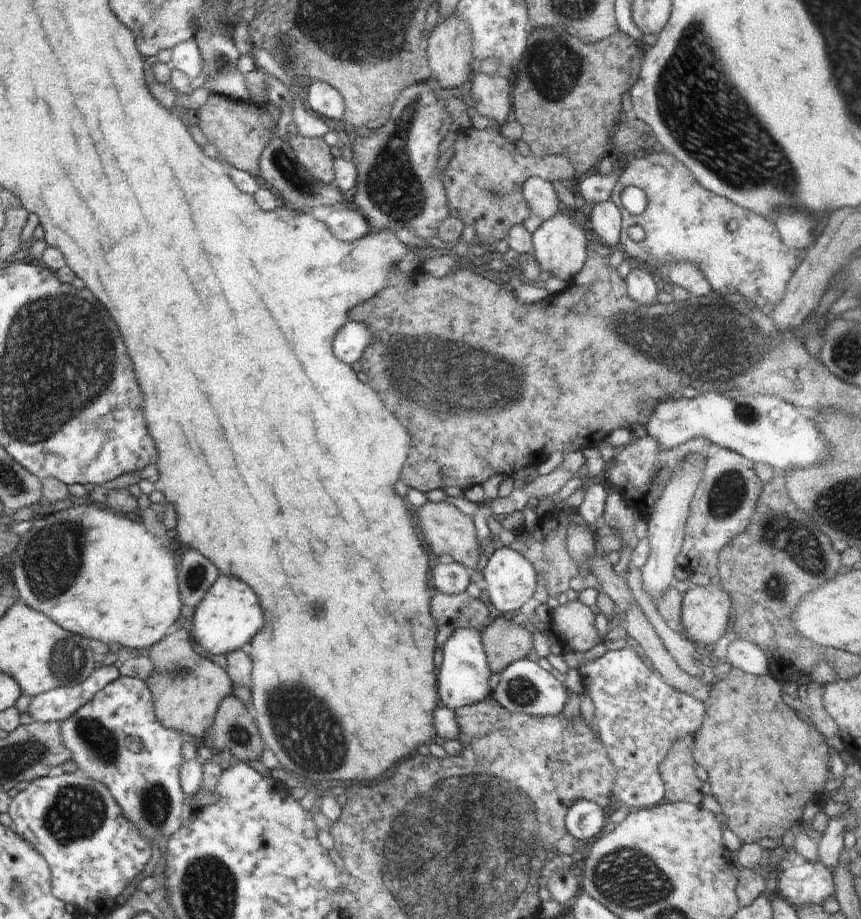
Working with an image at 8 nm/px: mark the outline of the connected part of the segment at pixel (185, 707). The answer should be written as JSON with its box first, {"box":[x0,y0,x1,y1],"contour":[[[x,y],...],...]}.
{"box":[146,629,233,739],"contour":[[[175,629],[164,640],[153,644],[147,652],[152,661],[153,673],[146,679],[146,683],[153,693],[155,712],[158,720],[169,729],[177,729],[178,732],[185,732],[194,738],[206,739],[213,731],[214,714],[217,714],[218,707],[224,702],[227,696],[233,694],[232,682],[224,668],[216,666],[209,659],[198,656],[188,640],[188,634],[184,629]]]}

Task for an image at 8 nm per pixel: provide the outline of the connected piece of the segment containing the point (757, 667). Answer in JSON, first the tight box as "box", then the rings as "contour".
{"box":[726,637,770,675],"contour":[[[731,637],[727,648],[726,660],[730,662],[732,668],[746,671],[751,675],[768,675],[770,666],[765,652],[757,645]]]}

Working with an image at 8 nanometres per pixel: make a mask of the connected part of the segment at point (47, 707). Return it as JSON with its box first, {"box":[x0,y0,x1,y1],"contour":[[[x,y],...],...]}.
{"box":[28,664,118,723],"contour":[[[117,664],[103,666],[94,670],[82,684],[73,687],[58,687],[51,691],[31,697],[28,714],[39,723],[61,722],[76,714],[80,707],[94,698],[106,684],[118,677]]]}

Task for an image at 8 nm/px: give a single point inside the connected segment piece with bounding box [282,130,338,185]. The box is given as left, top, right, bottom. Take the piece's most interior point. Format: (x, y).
(316, 156)

